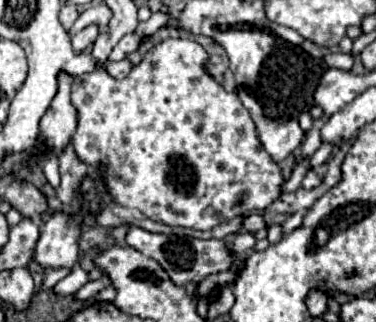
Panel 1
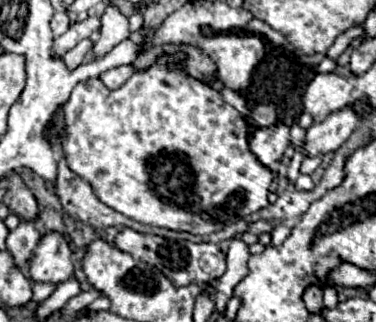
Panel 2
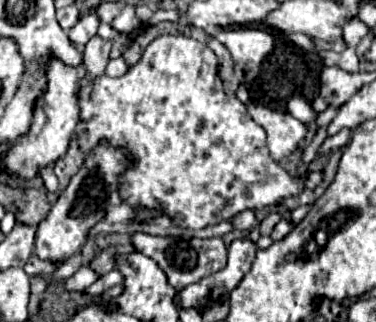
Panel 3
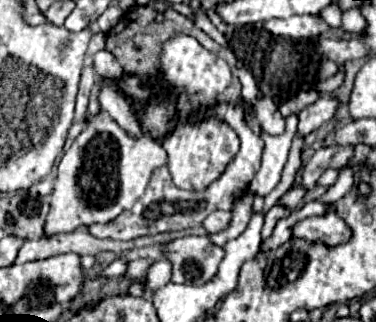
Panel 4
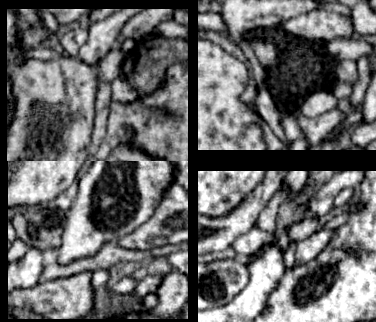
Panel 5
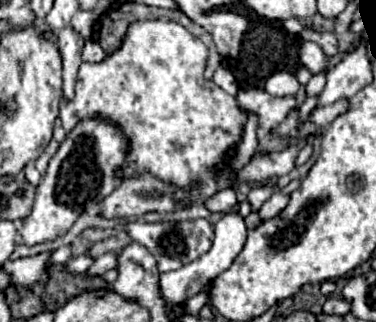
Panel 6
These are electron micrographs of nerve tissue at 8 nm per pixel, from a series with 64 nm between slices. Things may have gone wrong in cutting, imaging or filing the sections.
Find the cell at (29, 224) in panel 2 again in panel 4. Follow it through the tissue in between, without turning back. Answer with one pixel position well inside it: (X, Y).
(3, 256)

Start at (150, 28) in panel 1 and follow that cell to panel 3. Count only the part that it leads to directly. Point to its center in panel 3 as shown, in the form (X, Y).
(163, 16)

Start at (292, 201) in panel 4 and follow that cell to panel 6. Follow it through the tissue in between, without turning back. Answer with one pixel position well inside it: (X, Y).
(257, 198)

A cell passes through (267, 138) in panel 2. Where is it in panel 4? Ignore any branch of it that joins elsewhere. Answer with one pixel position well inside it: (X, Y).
(313, 116)

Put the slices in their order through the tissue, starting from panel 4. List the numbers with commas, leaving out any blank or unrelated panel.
4, 5, 6, 3, 1, 2

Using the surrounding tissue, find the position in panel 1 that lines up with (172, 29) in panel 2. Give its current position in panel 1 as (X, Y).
(182, 24)

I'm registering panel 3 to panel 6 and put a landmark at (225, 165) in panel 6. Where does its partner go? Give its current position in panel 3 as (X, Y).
(241, 183)

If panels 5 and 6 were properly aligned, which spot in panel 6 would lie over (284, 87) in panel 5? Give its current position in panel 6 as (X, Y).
(246, 66)

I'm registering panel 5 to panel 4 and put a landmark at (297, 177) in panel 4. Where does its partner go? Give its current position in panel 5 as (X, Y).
(317, 198)

